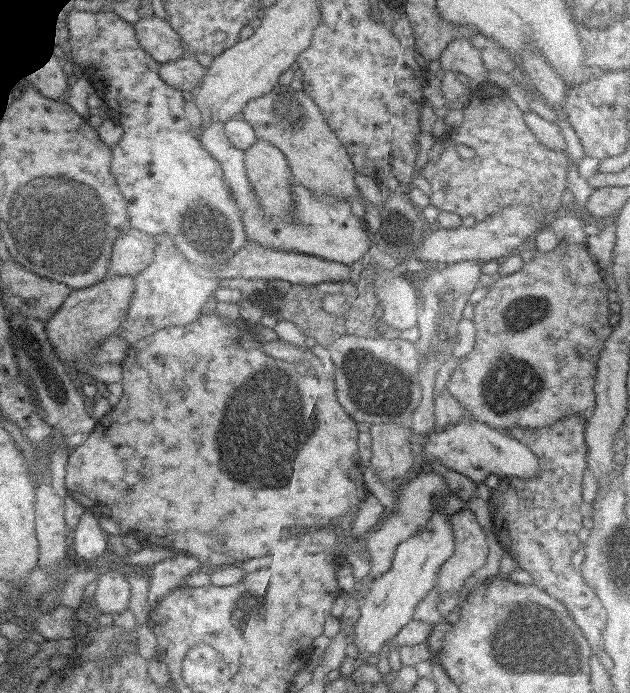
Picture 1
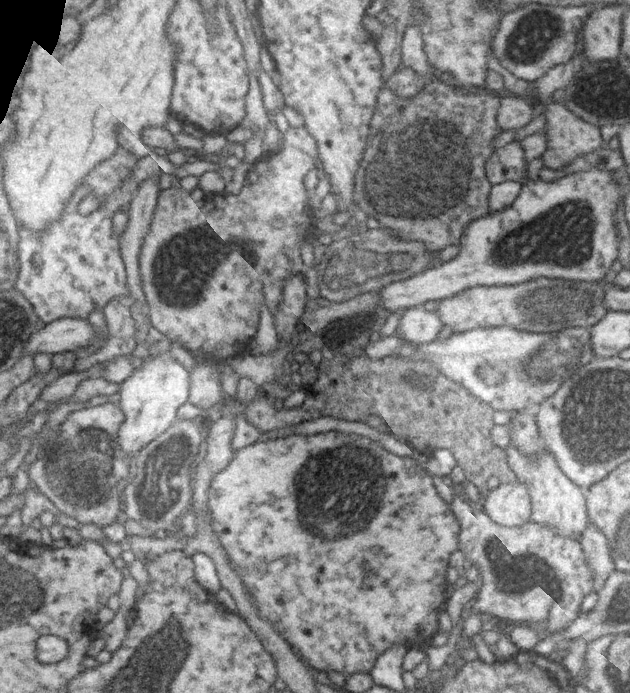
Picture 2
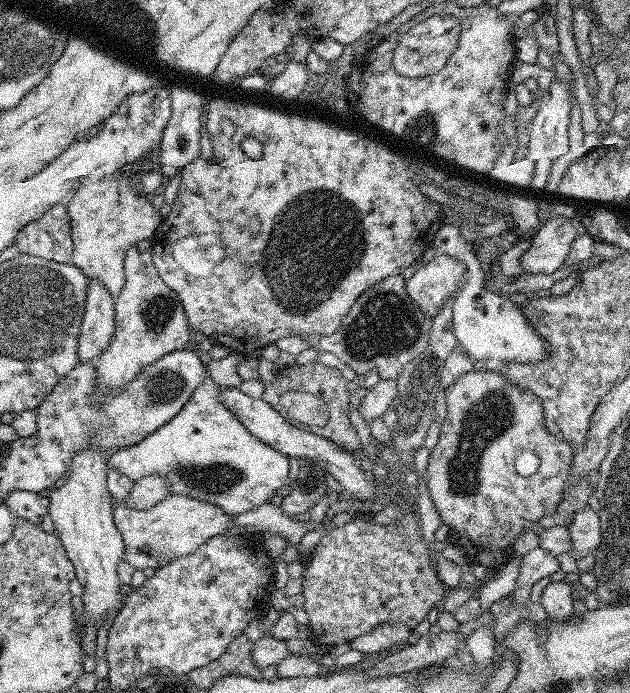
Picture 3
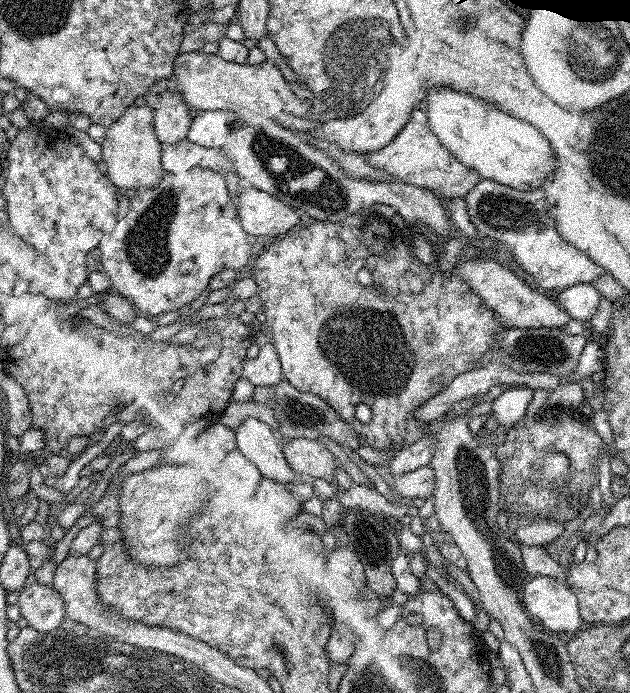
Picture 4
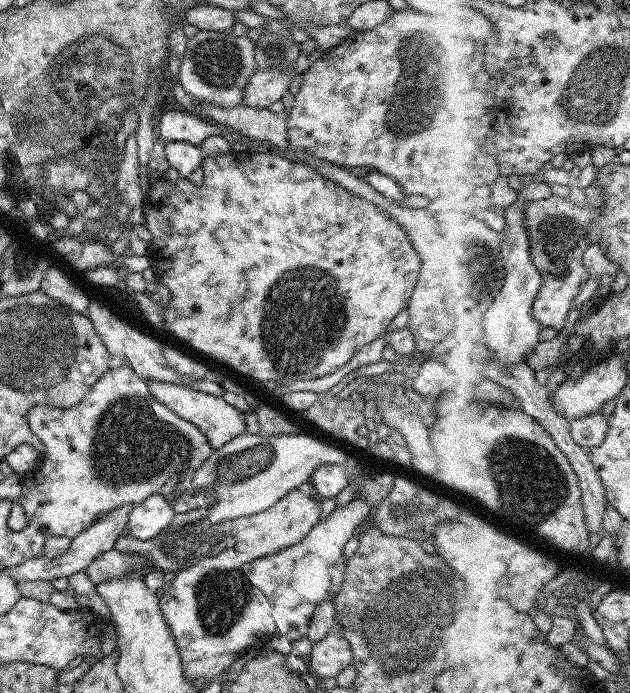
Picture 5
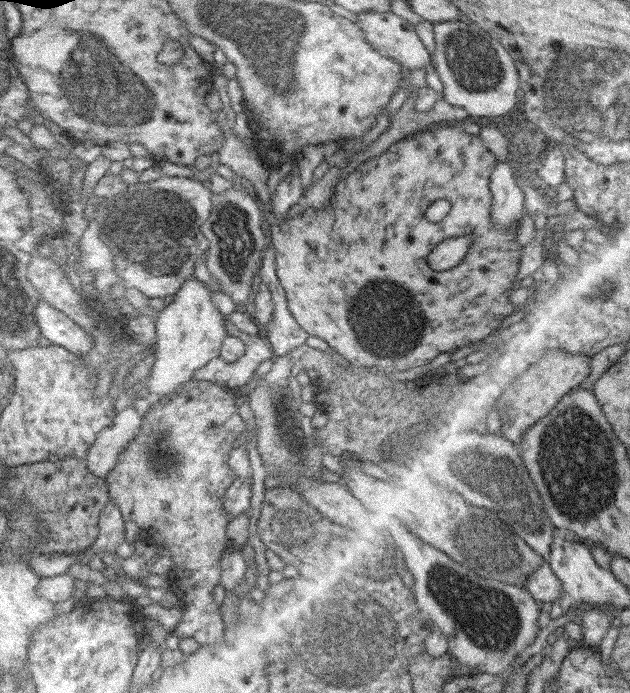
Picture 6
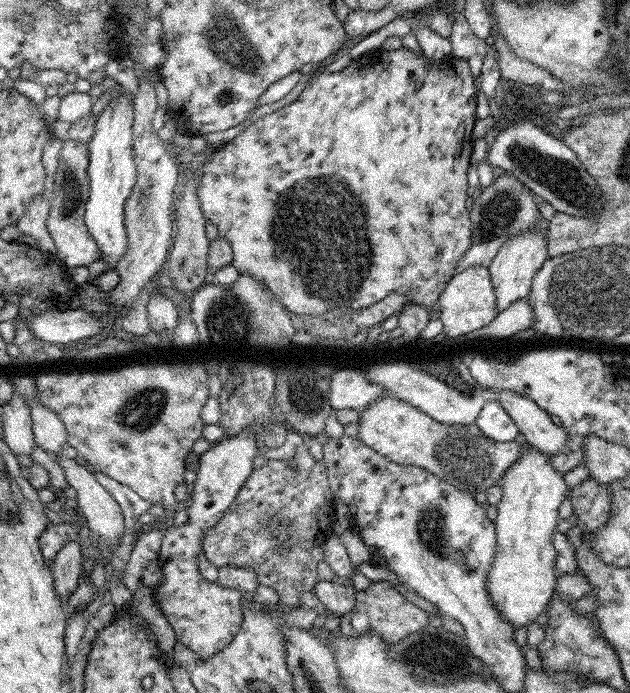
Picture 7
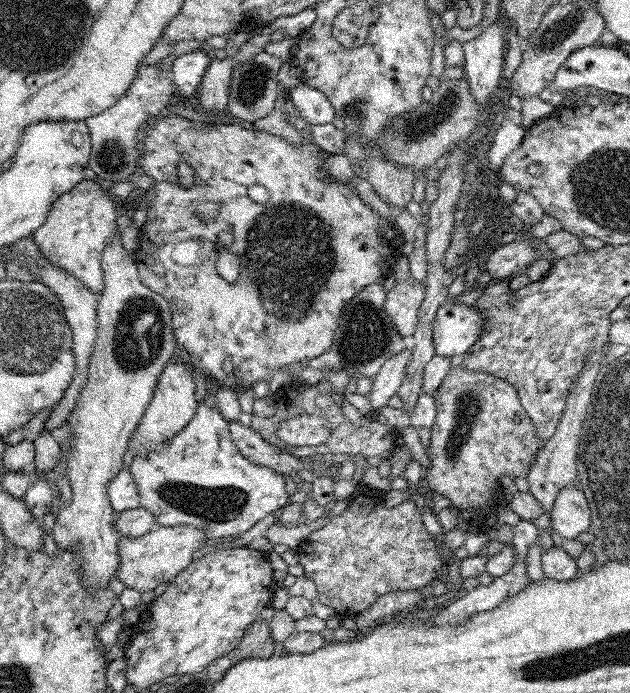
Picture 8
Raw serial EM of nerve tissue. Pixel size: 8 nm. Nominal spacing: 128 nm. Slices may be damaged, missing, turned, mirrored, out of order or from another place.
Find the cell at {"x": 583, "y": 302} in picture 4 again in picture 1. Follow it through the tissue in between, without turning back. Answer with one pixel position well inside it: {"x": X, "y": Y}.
{"x": 87, "y": 542}

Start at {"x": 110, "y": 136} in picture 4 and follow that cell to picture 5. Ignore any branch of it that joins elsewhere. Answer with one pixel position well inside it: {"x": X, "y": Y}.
{"x": 193, "y": 537}

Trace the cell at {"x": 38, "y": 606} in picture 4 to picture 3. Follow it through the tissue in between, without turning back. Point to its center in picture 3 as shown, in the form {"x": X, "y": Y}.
{"x": 583, "y": 530}

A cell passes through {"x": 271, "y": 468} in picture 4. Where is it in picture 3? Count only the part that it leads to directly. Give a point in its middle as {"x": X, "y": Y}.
{"x": 378, "y": 400}

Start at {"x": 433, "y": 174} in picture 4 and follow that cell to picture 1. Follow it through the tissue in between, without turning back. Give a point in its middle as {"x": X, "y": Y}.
{"x": 89, "y": 314}

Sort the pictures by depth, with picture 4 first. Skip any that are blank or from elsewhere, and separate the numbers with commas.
4, 8, 3, 1, 7, 5, 2, 6

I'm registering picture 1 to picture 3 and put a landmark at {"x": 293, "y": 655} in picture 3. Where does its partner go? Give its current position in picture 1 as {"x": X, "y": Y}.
{"x": 480, "y": 73}

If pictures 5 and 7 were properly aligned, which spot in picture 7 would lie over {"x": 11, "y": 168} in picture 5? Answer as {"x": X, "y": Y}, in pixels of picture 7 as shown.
{"x": 585, "y": 83}

